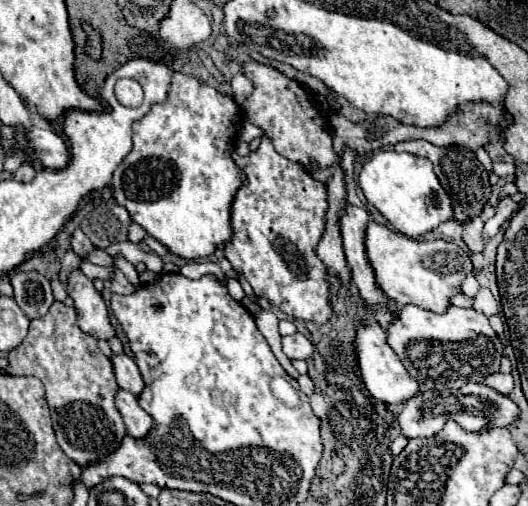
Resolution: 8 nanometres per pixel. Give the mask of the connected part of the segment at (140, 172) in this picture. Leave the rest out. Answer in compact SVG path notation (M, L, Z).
M175 73L167 101L153 105L143 119L133 123L133 149L115 169L109 183L113 199L129 211L137 225L183 259L209 257L217 247L231 239L229 209L235 191L245 183L245 175L227 155L233 137L237 135L239 121L237 105L229 95L215 91L191 75Z

